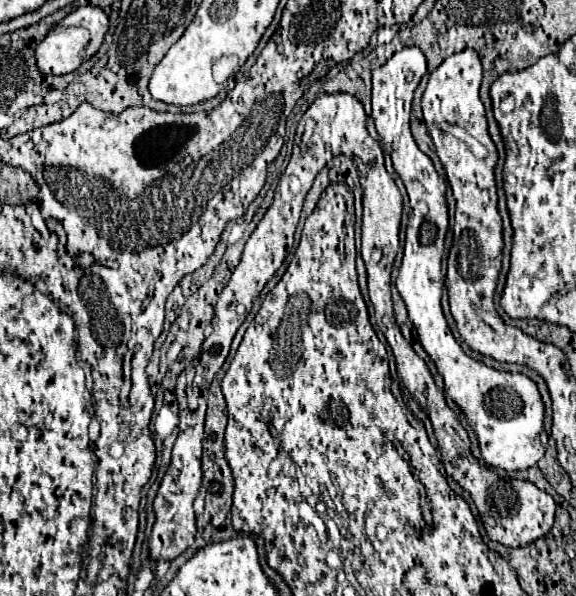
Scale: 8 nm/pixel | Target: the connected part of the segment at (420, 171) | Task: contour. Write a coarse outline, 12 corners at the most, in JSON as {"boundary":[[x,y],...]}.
{"boundary":[[417,46],[373,72],[412,214],[395,286],[489,466],[547,448],[539,390],[455,342],[441,310],[447,184],[410,129]]}

